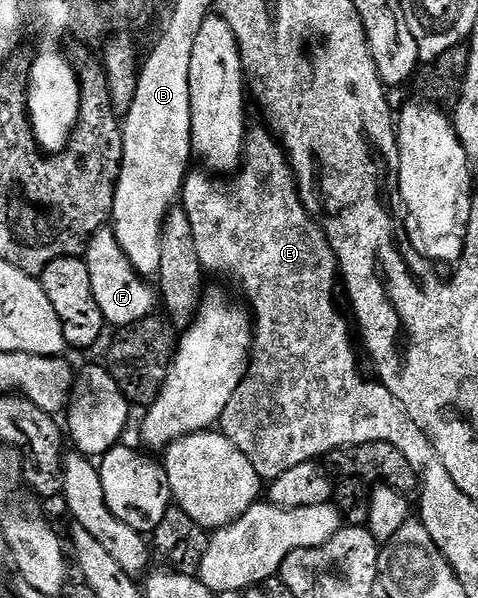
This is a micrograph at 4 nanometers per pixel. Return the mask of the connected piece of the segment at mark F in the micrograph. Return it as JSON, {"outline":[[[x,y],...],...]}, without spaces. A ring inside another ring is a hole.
{"outline":[[[110,227],[100,228],[91,241],[84,254],[84,260],[90,272],[91,289],[94,299],[107,324],[114,327],[128,326],[145,319],[155,312],[158,297],[155,290],[147,284],[129,263],[129,259],[118,245],[115,231]],[[156,305],[156,307],[155,307]]]}

